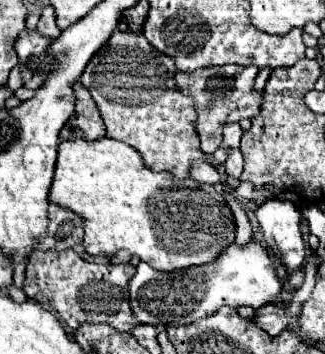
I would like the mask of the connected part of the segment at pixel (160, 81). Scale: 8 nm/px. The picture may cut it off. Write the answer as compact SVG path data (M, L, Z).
M115 32L109 42L105 44L105 48L101 48L101 52L97 52L97 56L93 56L93 60L89 62L89 66L85 68L83 76L81 76L81 84L91 92L101 118L105 122L107 128L107 136L119 142L125 142L129 146L133 146L145 160L145 164L149 168L153 168L155 172L161 170L169 170L173 172L177 178L187 178L189 176L189 162L191 160L209 160L209 156L205 156L199 148L199 136L193 128L195 122L195 110L193 110L193 100L189 100L189 96L183 96L177 92L175 86L175 64L173 58L157 52L143 34L131 34L131 32Z

